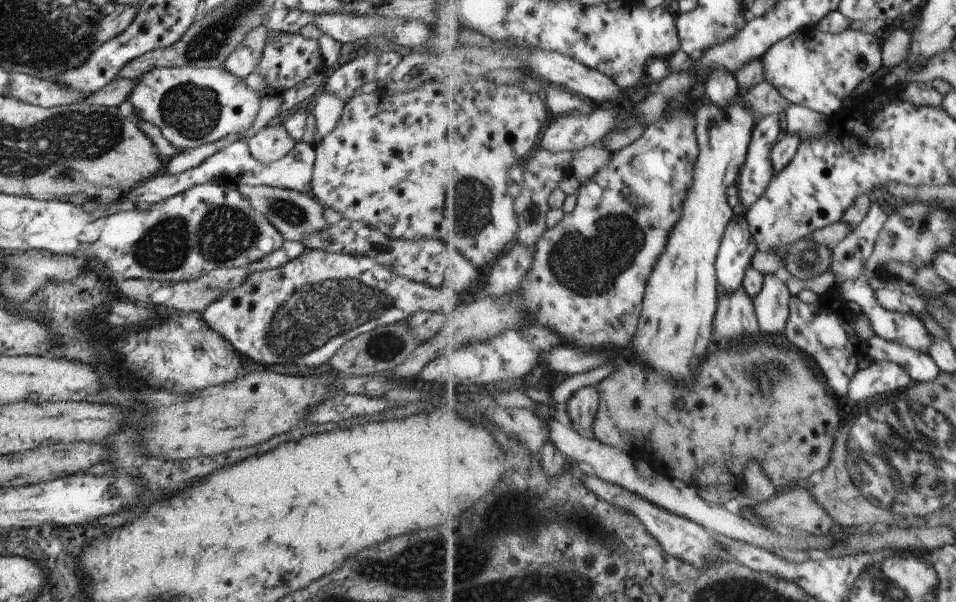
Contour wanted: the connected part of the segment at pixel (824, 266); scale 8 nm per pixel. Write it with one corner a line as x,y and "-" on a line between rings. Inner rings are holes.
810,238
801,239
792,245
769,248
785,262
786,275
800,280
811,280
829,271
832,263
832,250
815,243

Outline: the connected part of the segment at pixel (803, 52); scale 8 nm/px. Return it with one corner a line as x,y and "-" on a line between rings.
805,27
791,36
776,42
762,58
769,81
787,100
796,105
803,105
821,114
832,116
843,110
843,100
851,97
853,90
873,76
884,66
883,36
849,28
842,33
830,33
819,27

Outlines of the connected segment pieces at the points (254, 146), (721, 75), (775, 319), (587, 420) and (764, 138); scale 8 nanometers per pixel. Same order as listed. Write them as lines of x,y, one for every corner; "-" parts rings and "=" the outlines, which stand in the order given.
282,124
263,127
246,143
249,154
260,163
270,163
285,156
294,144
=
715,69
704,84
706,98
720,107
733,105
740,96
740,86
735,74
725,69
=
765,276
763,290
753,298
762,336
768,338
771,334
785,335
791,316
791,292
785,284
785,276
=
598,386
582,387
568,400
564,418
576,431
594,437
594,426
600,407
601,398
=
767,115
761,117
753,129
748,160
737,182
740,199
747,210
765,194
776,176
772,152
783,132
783,122
783,116

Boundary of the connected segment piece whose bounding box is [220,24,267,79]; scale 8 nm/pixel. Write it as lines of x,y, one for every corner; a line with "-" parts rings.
262,24
246,32
243,40
225,57
220,67
240,79
247,76
260,59
266,32

